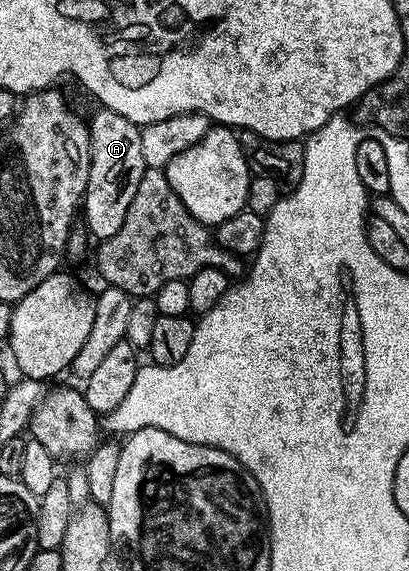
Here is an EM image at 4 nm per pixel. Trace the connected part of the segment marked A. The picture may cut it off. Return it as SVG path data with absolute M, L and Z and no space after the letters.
M98 108L97 113L88 120L89 125L89 146L90 165L88 177L88 189L85 190L85 197L82 204L81 215L86 232L94 240L110 239L115 233L119 233L119 225L123 225L123 220L130 208L131 200L135 197L135 192L142 181L145 172L145 162L143 161L143 147L141 130L138 124L127 121L115 113L113 110Z

